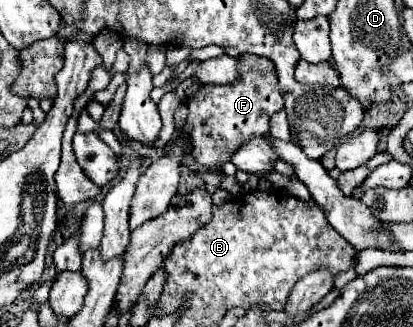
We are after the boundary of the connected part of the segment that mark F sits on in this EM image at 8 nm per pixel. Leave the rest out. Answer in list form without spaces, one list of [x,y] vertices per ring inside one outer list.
[[[243,54],[239,72],[241,76],[233,84],[207,84],[193,100],[187,102],[187,134],[191,154],[205,168],[221,168],[241,142],[251,136],[265,134],[269,130],[269,118],[283,110],[283,96],[271,60],[255,54]]]

